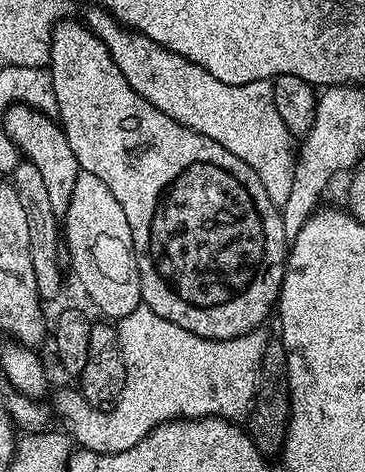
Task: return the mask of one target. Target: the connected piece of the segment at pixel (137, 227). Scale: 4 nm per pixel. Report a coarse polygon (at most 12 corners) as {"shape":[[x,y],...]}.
{"shape":[[53,28],[56,118],[131,225],[141,302],[204,339],[274,314],[282,212],[219,141]]}

